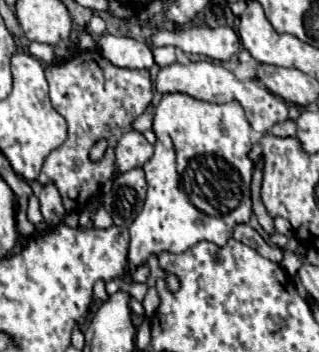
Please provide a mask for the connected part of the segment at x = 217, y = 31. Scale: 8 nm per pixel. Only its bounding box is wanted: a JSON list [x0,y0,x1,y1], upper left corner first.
[149,26,241,60]

